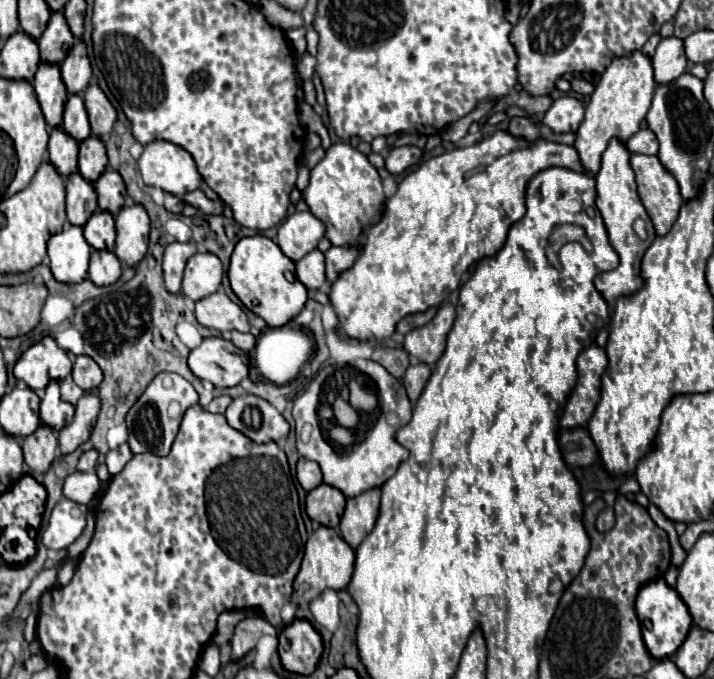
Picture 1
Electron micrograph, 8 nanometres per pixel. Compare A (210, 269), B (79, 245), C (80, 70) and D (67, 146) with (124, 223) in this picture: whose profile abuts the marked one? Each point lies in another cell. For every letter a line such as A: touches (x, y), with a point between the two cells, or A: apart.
A: apart
B: apart
C: apart
D: apart

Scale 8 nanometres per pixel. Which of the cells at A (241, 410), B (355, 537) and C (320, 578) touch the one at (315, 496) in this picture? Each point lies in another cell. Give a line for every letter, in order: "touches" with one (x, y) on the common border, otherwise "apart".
A: apart
B: touches (343, 513)
C: touches (327, 525)

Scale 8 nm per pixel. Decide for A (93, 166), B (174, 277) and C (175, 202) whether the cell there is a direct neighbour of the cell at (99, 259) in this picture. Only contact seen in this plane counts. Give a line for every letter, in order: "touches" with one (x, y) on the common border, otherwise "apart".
A: apart
B: apart
C: apart

